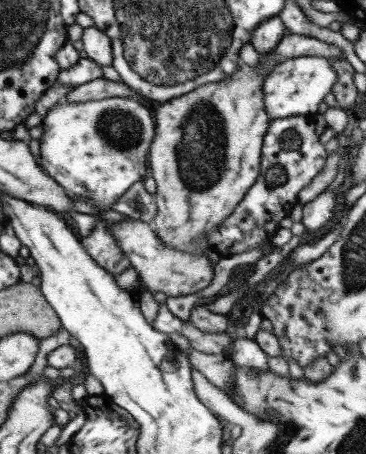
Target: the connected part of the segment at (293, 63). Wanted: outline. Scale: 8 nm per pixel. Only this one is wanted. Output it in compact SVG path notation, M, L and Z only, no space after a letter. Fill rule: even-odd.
M299 56L277 64L262 83L263 106L270 121L294 116L314 116L324 97L332 92L338 74L324 56Z

